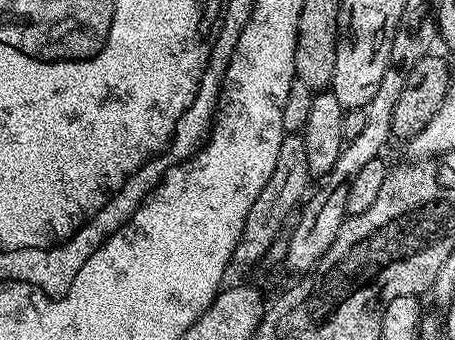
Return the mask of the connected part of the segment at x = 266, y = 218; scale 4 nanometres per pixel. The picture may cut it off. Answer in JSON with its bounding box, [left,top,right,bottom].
[232,134,310,267]

